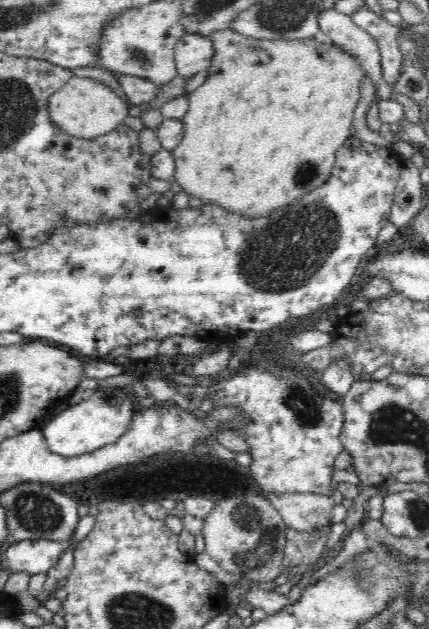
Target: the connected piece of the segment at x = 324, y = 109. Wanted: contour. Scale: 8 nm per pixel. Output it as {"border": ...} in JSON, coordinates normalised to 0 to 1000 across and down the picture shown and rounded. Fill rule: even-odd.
{"border":[[[513,48],[494,51],[487,59],[497,65],[499,91],[485,110],[480,129],[441,148],[441,169],[431,184],[422,189],[429,199],[424,227],[401,240],[408,254],[406,285],[420,294],[424,305],[443,312],[445,320],[462,316],[476,324],[517,329],[541,339],[559,339],[569,345],[625,345],[634,335],[671,326],[685,316],[702,316],[713,307],[741,300],[765,288],[776,269],[788,237],[802,231],[821,213],[821,181],[839,157],[839,132],[855,121],[851,110],[818,86],[807,84],[769,62],[592,62],[573,59],[545,48]]]}

